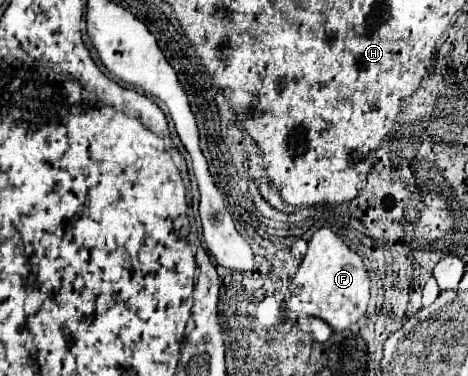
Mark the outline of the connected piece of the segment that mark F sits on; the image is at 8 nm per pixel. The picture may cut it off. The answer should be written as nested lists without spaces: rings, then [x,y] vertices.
[[[318,229],[308,241],[308,253],[290,283],[290,311],[296,315],[318,317],[334,331],[344,331],[366,313],[368,299],[370,279],[360,255],[330,229]]]

